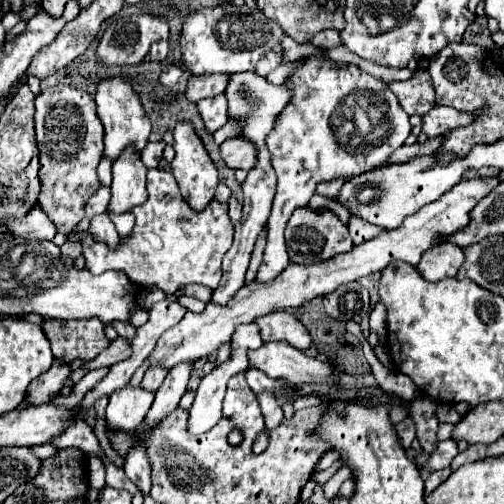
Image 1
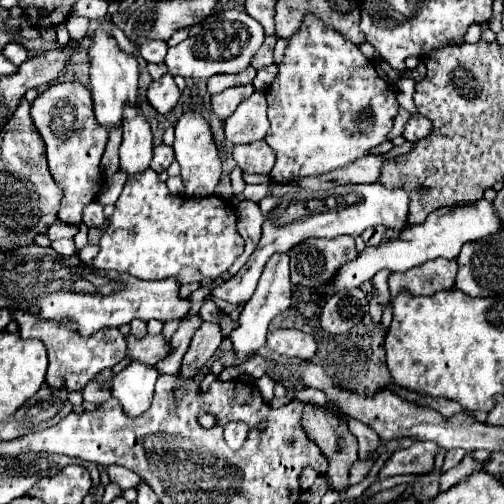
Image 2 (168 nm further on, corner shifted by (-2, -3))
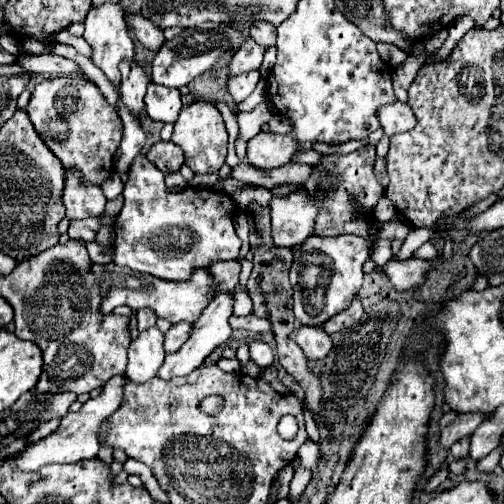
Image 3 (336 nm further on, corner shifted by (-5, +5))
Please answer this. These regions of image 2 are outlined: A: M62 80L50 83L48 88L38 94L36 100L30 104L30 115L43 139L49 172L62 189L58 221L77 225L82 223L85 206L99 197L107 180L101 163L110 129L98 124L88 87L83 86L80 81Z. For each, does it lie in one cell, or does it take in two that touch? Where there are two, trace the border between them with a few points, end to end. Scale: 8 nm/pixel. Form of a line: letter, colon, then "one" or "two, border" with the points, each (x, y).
A: one

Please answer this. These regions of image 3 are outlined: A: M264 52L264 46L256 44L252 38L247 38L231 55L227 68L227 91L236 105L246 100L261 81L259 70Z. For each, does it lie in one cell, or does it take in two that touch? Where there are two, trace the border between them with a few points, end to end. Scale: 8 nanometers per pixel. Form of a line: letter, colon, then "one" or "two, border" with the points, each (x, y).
A: two, border (258, 71), (246, 71), (229, 77)

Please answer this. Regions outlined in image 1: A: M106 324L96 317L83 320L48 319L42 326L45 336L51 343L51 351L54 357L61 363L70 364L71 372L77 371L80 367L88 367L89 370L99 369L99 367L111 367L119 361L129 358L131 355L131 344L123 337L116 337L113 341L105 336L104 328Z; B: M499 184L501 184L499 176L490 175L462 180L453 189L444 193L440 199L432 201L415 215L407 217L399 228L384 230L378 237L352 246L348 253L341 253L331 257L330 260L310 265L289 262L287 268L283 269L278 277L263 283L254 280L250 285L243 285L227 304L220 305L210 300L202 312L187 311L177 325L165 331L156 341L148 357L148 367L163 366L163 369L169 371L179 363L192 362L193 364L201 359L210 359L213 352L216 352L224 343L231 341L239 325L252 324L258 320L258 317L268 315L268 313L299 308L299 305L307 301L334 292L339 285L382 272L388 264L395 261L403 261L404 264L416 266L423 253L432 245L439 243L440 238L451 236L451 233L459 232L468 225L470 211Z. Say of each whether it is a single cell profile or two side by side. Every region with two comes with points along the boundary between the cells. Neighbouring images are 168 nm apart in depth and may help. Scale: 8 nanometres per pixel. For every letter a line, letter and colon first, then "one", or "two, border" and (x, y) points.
A: two, border (110, 342), (92, 359), (75, 359), (70, 364)
B: one

